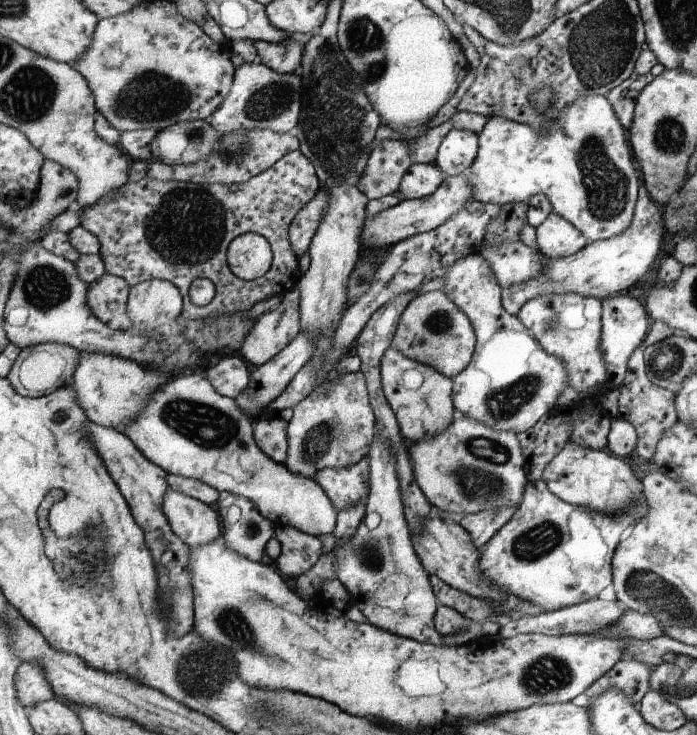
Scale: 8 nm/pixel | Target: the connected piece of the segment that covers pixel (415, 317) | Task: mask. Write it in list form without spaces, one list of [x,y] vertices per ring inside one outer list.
[[[435,290],[415,297],[401,314],[397,332],[393,336],[393,348],[401,350],[407,358],[433,366],[447,378],[457,378],[463,372],[475,354],[475,330],[472,319],[445,294],[444,290]]]

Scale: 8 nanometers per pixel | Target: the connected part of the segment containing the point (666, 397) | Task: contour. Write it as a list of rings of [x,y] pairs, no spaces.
[[[655,320],[652,328],[645,339],[645,342],[633,352],[629,360],[629,370],[625,377],[624,384],[619,387],[620,396],[618,399],[618,417],[628,419],[629,422],[636,426],[638,432],[638,445],[636,453],[644,459],[653,458],[657,452],[657,444],[661,442],[661,438],[665,436],[665,432],[673,428],[677,424],[677,408],[675,408],[675,395],[672,390],[657,386],[649,380],[649,375],[646,371],[645,350],[653,344],[657,344],[665,338],[681,334],[681,330],[675,330],[673,326],[669,326],[663,320]]]

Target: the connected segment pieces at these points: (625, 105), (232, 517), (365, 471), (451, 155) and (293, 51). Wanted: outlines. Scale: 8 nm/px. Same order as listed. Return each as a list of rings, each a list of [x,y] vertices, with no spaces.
[[[651,72],[643,75],[634,74],[606,96],[609,102],[612,102],[617,118],[620,118],[623,126],[628,131],[633,126],[633,116],[635,116],[637,100],[639,100],[639,96],[647,88],[647,85],[655,80],[655,77]]]
[[[221,491],[221,494],[224,497],[221,498],[221,502],[220,500],[217,500],[216,507],[222,518],[222,535],[225,537],[228,545],[233,547],[233,550],[236,550],[239,554],[253,559],[253,562],[261,562],[265,560],[265,548],[267,548],[267,542],[275,536],[277,526],[261,514],[260,508],[257,508],[257,505],[251,498],[229,491]]]
[[[365,458],[359,464],[347,468],[329,468],[317,476],[316,481],[329,495],[338,511],[363,502],[370,493],[370,461]]]
[[[453,129],[441,143],[436,164],[445,176],[457,176],[468,171],[476,161],[480,135],[470,130]]]
[[[288,35],[283,42],[255,41],[259,50],[259,59],[281,74],[293,74],[300,71],[302,58],[308,42],[302,42]]]

